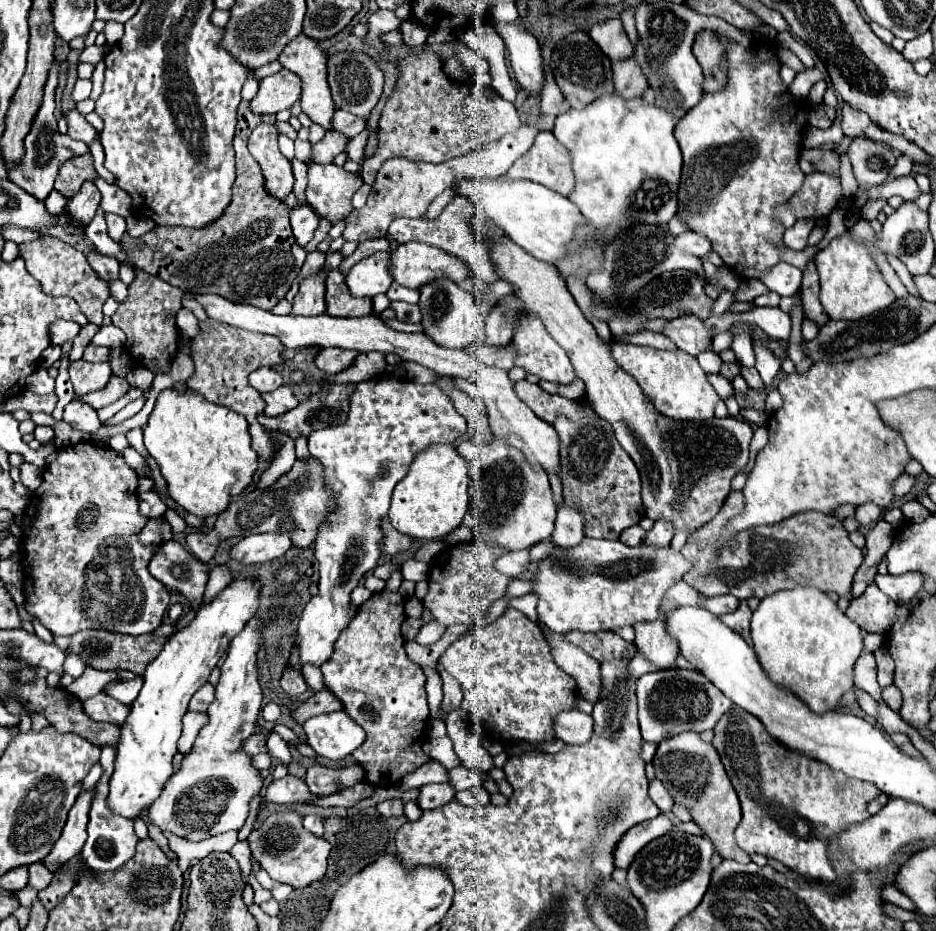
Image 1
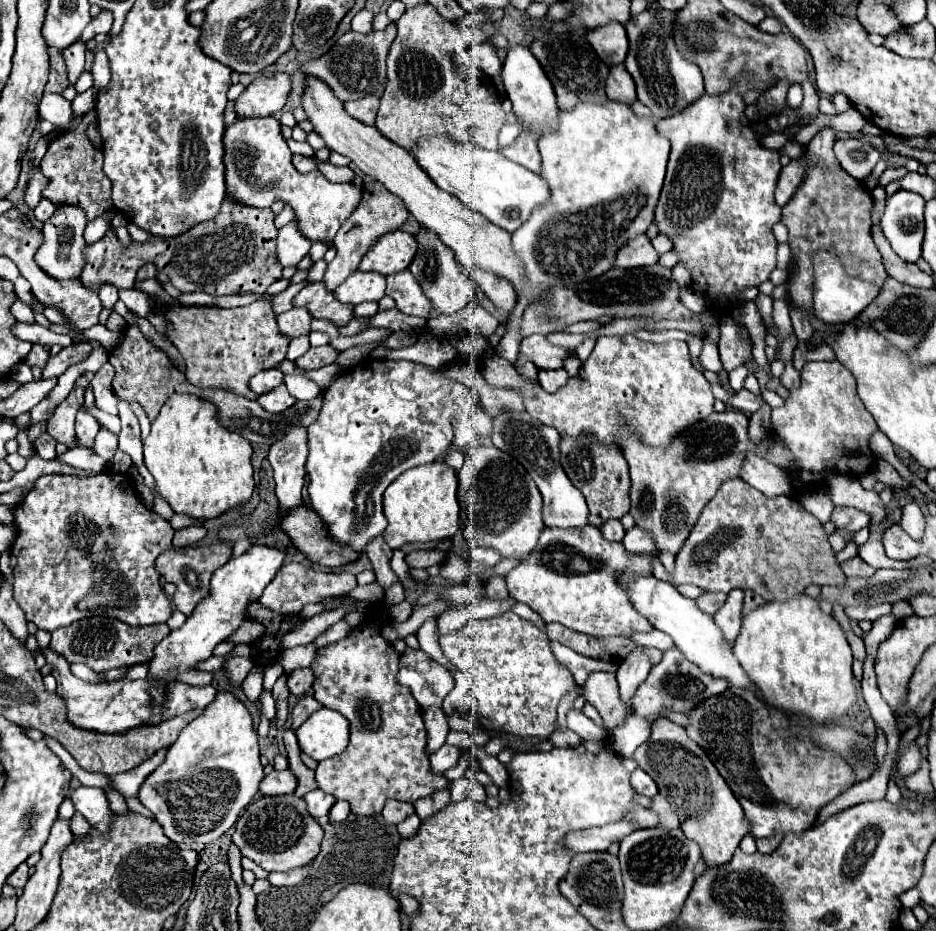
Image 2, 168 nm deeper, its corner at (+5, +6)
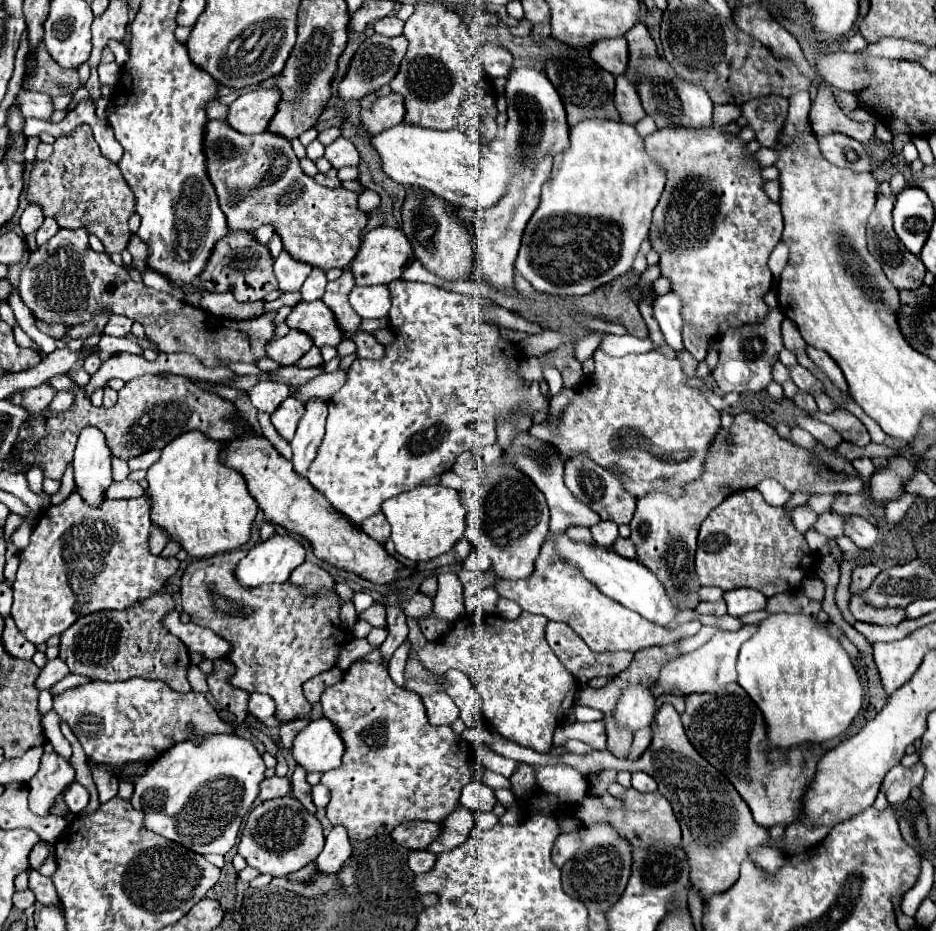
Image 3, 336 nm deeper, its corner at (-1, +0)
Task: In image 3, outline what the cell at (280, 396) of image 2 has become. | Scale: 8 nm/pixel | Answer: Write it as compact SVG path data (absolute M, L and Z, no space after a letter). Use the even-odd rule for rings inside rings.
M288 397L278 409L276 413L272 413L272 425L276 427L278 435L282 439L286 439L288 443L292 441L294 433L296 433L296 423L304 413L304 403L300 403L294 397Z

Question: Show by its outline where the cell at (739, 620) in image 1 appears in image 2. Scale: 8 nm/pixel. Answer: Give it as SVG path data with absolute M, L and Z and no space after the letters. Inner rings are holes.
M734 589L728 593L726 603L720 607L720 611L714 615L714 621L720 625L728 641L734 641L740 633L740 619L742 619L742 599L744 593L740 589Z

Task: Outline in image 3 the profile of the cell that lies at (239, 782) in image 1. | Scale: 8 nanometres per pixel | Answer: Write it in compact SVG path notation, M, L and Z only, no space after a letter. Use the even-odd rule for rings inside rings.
M212 735L202 745L182 741L172 749L168 749L166 753L162 753L162 757L158 757L152 765L148 765L146 773L134 781L134 793L130 797L130 803L134 809L144 813L146 829L170 841L176 841L200 855L208 855L208 853L226 855L236 843L242 817L248 813L250 805L258 797L258 785L264 779L264 771L266 765L260 753L244 737Z

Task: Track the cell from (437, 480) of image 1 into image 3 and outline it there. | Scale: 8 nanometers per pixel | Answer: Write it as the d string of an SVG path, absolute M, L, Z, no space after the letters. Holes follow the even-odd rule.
M420 485L412 491L400 493L382 505L384 515L392 525L392 541L396 551L410 561L430 561L456 545L465 530L465 510L458 491L442 485Z

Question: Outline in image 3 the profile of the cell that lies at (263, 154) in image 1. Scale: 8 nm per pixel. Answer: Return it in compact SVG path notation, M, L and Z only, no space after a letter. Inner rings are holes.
M208 121L208 129L204 129L204 155L208 157L208 177L216 189L220 209L224 209L230 229L252 233L258 227L272 223L274 233L282 239L284 251L288 251L292 259L322 271L332 267L344 269L356 257L360 249L360 233L368 221L366 215L358 209L358 195L342 187L322 187L312 177L304 175L288 139L266 131L258 135L242 135L228 127L224 121Z

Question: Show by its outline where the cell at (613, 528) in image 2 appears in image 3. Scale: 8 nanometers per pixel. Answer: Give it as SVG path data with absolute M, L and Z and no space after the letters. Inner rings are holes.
M600 521L600 525L594 525L590 529L594 543L602 547L612 547L614 541L618 539L618 525L614 521Z

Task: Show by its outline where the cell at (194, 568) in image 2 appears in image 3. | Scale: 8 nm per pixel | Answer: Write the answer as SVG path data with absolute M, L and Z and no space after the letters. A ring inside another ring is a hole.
M236 549L236 551L214 555L210 559L192 561L182 577L182 609L192 617L196 625L212 629L216 635L220 635L232 645L232 651L226 657L236 667L234 675L230 677L232 687L242 689L246 693L270 695L276 703L274 717L280 723L308 717L312 705L304 699L302 685L308 679L336 665L344 639L348 637L340 621L338 593L334 589L328 589L328 593L316 593L316 597L308 597L306 593L300 593L300 589L296 589L296 585L292 585L290 579L280 585L260 585L256 589L244 589L236 581L236 573L234 573L244 553L246 551Z

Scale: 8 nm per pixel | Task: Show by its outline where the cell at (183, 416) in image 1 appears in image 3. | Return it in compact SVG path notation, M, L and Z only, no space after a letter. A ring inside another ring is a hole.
M200 431L184 433L162 449L160 461L154 463L146 475L146 481L148 481L146 495L150 495L152 499L152 523L164 529L170 541L178 541L180 547L192 559L202 559L202 557L212 557L218 553L234 551L242 547L244 543L248 543L252 523L258 513L258 503L250 495L244 477L238 471L224 467L218 461L220 449L222 449L220 441L212 441Z

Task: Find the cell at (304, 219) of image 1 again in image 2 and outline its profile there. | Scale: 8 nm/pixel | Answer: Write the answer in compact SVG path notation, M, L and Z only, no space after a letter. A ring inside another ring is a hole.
M290 221L278 233L278 261L282 267L298 265L298 261L310 251L310 245L312 243L306 239L306 235L298 231L298 225Z

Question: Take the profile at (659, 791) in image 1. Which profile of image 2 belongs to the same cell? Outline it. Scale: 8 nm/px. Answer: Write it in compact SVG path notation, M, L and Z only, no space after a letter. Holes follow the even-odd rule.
M636 769L632 773L632 787L640 793L640 795L646 795L646 797L654 797L658 793L658 787L656 783L652 781L652 777L648 773L644 773L642 769Z

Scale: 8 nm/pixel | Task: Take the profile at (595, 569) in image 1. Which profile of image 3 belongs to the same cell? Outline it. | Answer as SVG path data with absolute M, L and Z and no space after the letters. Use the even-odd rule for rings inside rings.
M546 541L540 549L540 555L536 559L536 567L532 577L524 581L500 581L500 587L496 583L496 591L500 597L516 601L522 611L538 613L548 617L550 621L564 621L568 623L594 653L606 653L606 651L640 651L644 647L654 645L666 645L670 641L678 641L681 637L691 637L702 627L699 620L686 622L674 630L666 631L664 627L658 627L650 623L648 619L640 617L638 613L618 607L616 601L602 595L590 581L584 581L580 577L578 569L568 567L554 551L552 541Z

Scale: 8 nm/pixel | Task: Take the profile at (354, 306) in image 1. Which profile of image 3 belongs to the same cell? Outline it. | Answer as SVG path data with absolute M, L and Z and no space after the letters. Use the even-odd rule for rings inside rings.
M300 301L292 313L286 317L286 325L290 329L304 331L316 347L326 347L332 345L336 347L342 341L342 331L336 325L336 319L332 311L324 305L324 301L314 301L306 303Z

